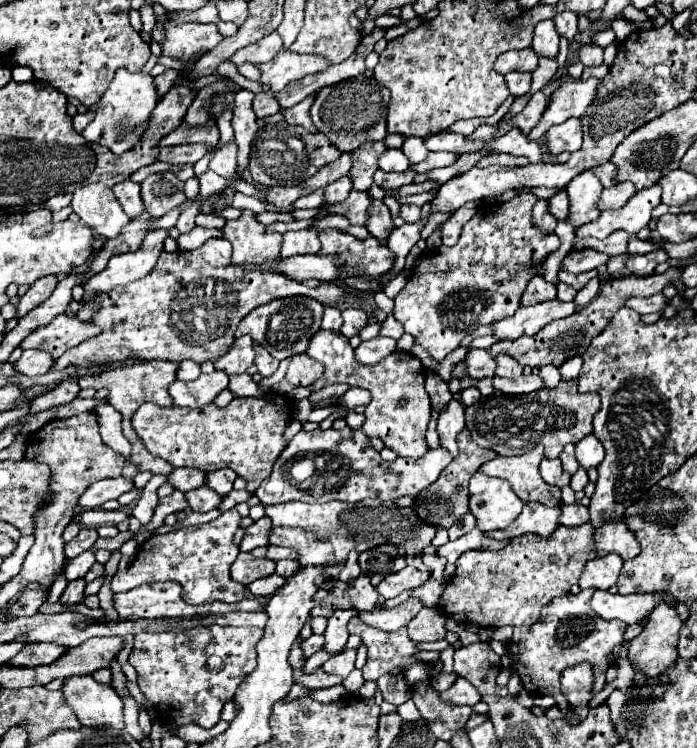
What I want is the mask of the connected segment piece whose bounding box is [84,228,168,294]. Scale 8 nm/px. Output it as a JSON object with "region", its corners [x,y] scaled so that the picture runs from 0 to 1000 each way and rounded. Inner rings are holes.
{"region":[[[230,305],[230,307],[218,307],[201,326],[201,334],[195,337],[184,337],[178,342],[166,342],[155,350],[155,358],[138,369],[132,369],[126,374],[126,382],[121,382],[121,388],[135,388],[138,393],[155,390],[164,382],[172,380],[187,380],[195,372],[204,372],[207,366],[212,366],[212,361],[221,358],[232,332],[235,332],[235,321],[241,316],[241,307]]]}

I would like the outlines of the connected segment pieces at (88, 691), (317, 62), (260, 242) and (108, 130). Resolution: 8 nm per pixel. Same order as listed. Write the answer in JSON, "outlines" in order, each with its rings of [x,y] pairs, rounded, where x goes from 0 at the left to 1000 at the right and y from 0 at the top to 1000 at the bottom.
{"outlines":[[[[109,904],[95,906],[89,922],[115,968],[178,976],[175,936],[161,917],[141,914],[132,904]]],[[[402,67],[393,80],[373,86],[376,94],[376,112],[385,112],[393,123],[402,123],[413,110],[430,107],[439,99],[453,99],[459,94],[468,94],[473,88],[473,80],[468,75],[456,72],[425,72],[416,67]]],[[[347,281],[341,294],[327,294],[319,318],[333,326],[333,353],[350,361],[396,350],[405,326],[405,313],[382,310],[362,281]]],[[[178,91],[166,94],[164,107],[158,110],[155,120],[141,136],[138,158],[121,171],[118,182],[123,187],[132,187],[143,195],[158,198],[164,206],[175,206],[187,201],[201,182],[201,171],[209,160],[215,160],[215,152],[224,142],[224,118],[221,118],[221,104],[207,102],[207,99],[189,99]]]]}

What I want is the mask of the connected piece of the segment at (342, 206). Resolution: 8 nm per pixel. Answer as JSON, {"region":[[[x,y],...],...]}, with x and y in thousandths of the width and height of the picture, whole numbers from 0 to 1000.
{"region":[[[505,254],[494,270],[465,273],[459,278],[459,283],[453,286],[453,291],[465,291],[465,289],[473,289],[473,286],[488,286],[488,289],[496,289],[502,294],[502,299],[525,302],[531,273],[534,273],[534,265],[528,262],[528,257]]]}

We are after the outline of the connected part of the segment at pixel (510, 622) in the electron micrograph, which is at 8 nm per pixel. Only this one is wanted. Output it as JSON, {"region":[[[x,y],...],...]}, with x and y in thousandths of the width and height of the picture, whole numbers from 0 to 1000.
{"region":[[[841,698],[826,706],[801,703],[789,719],[769,714],[735,719],[732,727],[714,738],[666,738],[654,749],[651,773],[640,781],[640,789],[628,802],[628,816],[654,832],[677,832],[686,837],[760,837],[763,832],[772,832],[778,810],[818,791],[818,783],[829,778],[838,754],[855,743],[849,714],[852,706]]]}

